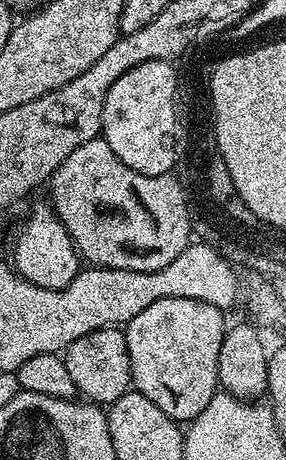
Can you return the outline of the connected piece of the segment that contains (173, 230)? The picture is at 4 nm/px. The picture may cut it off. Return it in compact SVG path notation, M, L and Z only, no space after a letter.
M99 136L88 140L56 172L48 183L49 201L64 228L74 241L74 248L91 267L108 270L131 270L132 272L156 272L168 268L186 246L191 245L190 210L186 207L186 194L173 173L148 176L128 168L116 152Z

